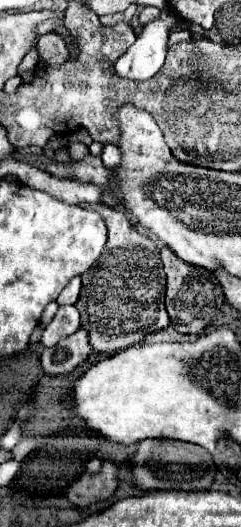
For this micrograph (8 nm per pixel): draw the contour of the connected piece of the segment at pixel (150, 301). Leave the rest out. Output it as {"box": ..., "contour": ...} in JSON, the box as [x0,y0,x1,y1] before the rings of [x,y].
{"box":[77,204,169,352],"contour":[[[81,204],[81,208],[95,210],[103,216],[109,228],[109,240],[93,268],[83,278],[77,310],[81,312],[81,326],[89,332],[91,346],[97,352],[125,350],[143,342],[147,334],[163,330],[169,324],[165,310],[165,272],[155,242],[139,234],[127,220],[125,212],[103,204]]]}

